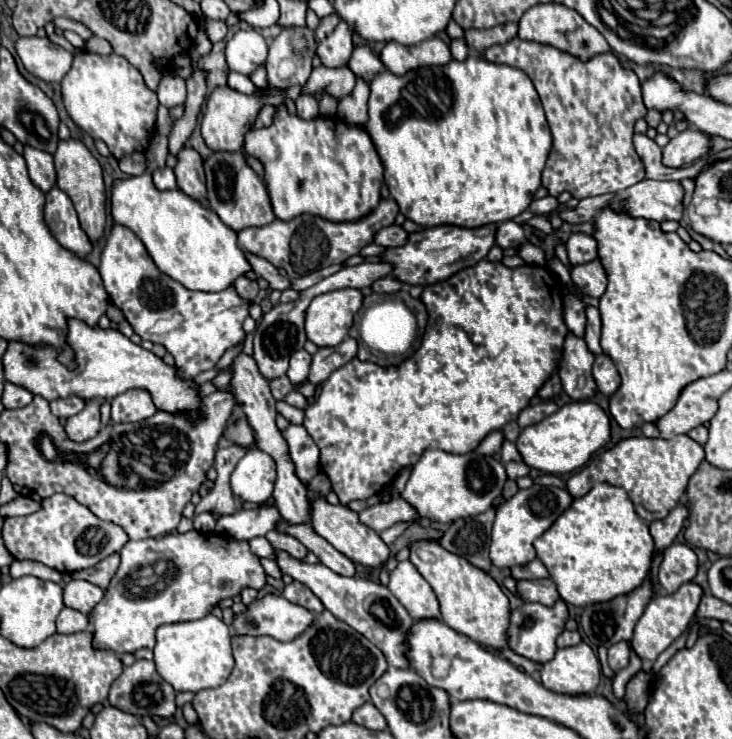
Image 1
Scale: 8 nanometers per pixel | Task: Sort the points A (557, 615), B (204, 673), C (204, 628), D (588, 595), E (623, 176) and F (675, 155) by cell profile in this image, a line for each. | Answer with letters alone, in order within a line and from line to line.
A
B C
D
E
F

